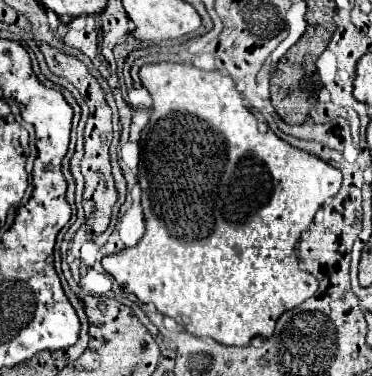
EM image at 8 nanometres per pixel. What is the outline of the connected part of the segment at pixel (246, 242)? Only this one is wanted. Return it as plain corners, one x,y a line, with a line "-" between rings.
157,63
157,65
145,65
139,71
143,87
153,97
153,111
149,117
147,127
141,131
141,161
139,161
139,185
141,185
141,205
145,213
145,235
141,241
129,249
123,249
115,255
103,257
103,267
107,273
115,277
115,281
127,289
129,293
137,295
143,303
155,303
159,313
173,317
185,331
189,331
195,337
209,337
215,339
221,345
231,347
245,347
251,343
253,337
271,337
275,329
275,321
289,309
301,305
305,299
309,299
315,293
317,279
299,269
299,259
295,253
295,243
299,241
301,233
311,225
313,215
323,205
325,199
337,195
341,187
341,171
333,169
325,161
321,161
315,155
309,155
301,149
291,147
289,143
281,141
263,121
263,115
259,111
251,113
243,105
243,97
239,95
233,79
229,75
223,75
219,71
201,71
193,65
183,63

